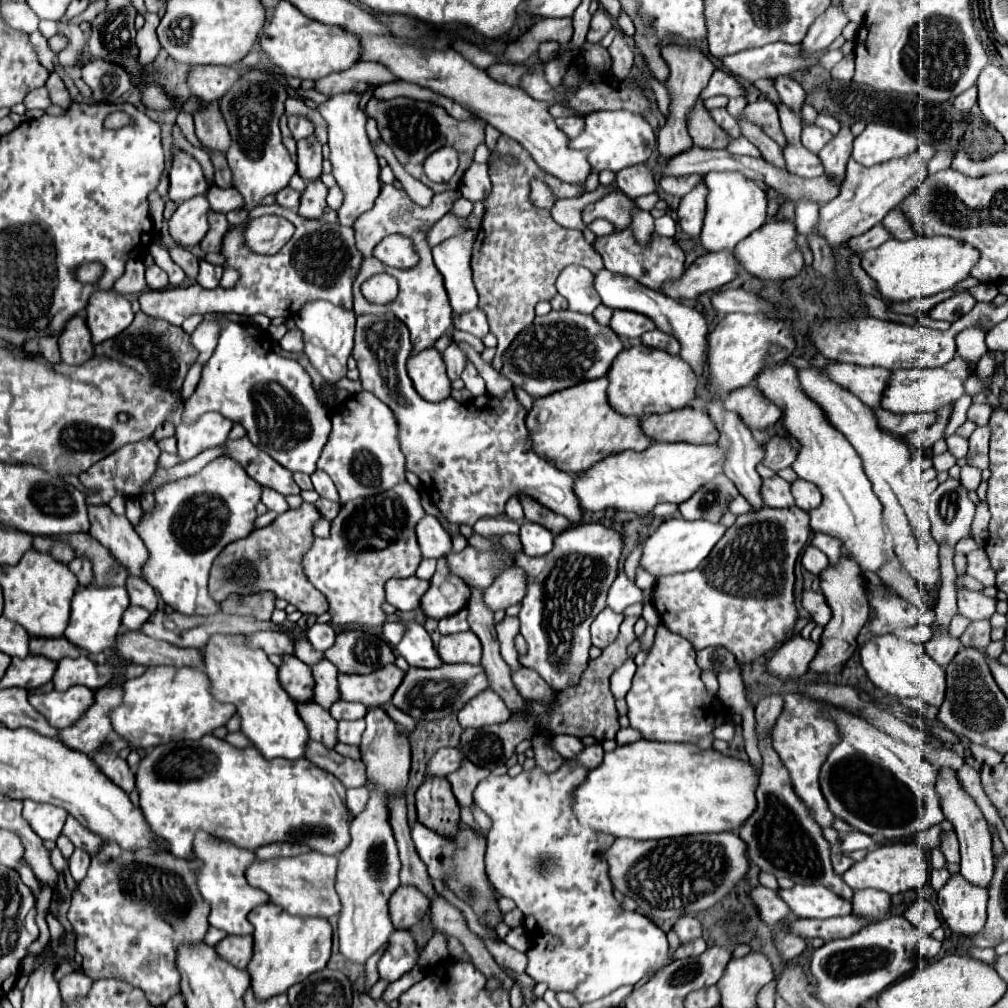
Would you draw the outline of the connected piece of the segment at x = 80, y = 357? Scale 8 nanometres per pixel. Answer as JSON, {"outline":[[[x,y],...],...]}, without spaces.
{"outline":[[[74,315],[66,323],[66,329],[62,331],[58,343],[60,343],[62,361],[70,365],[80,365],[82,361],[88,361],[92,357],[94,345],[92,345],[84,315]]]}

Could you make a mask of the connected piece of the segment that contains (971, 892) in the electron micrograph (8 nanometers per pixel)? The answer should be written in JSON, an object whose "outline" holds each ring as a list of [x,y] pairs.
{"outline":[[[960,873],[952,875],[950,881],[938,891],[942,919],[962,937],[974,937],[984,927],[986,903],[988,889],[970,885],[964,877],[960,877]]]}

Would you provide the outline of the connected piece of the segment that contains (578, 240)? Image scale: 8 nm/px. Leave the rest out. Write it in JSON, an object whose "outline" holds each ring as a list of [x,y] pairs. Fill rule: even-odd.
{"outline":[[[500,135],[494,151],[498,159],[490,163],[490,181],[492,191],[484,199],[484,219],[472,247],[472,273],[474,287],[478,291],[482,309],[490,323],[490,333],[498,339],[498,357],[506,351],[512,339],[534,321],[534,307],[538,301],[550,301],[556,295],[556,279],[562,267],[566,265],[584,265],[592,273],[600,271],[602,257],[600,253],[586,243],[584,235],[574,229],[560,227],[550,211],[536,207],[530,201],[530,181],[544,181],[554,195],[558,197],[579,197],[585,193],[580,185],[562,183],[536,165],[536,161],[522,149],[522,145],[506,135]],[[504,155],[514,157],[516,163],[506,163]]]}

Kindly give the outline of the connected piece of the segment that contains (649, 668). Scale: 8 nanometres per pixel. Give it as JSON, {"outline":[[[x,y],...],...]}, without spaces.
{"outline":[[[664,625],[658,627],[654,645],[646,655],[646,661],[636,669],[632,689],[626,695],[628,703],[628,717],[630,725],[638,729],[646,739],[654,741],[672,741],[672,743],[694,743],[700,749],[710,749],[712,747],[712,731],[716,727],[716,713],[718,713],[718,725],[724,723],[724,707],[718,701],[718,697],[708,695],[702,679],[700,679],[700,669],[696,665],[696,651],[692,649],[690,641],[684,637],[670,633]]]}

